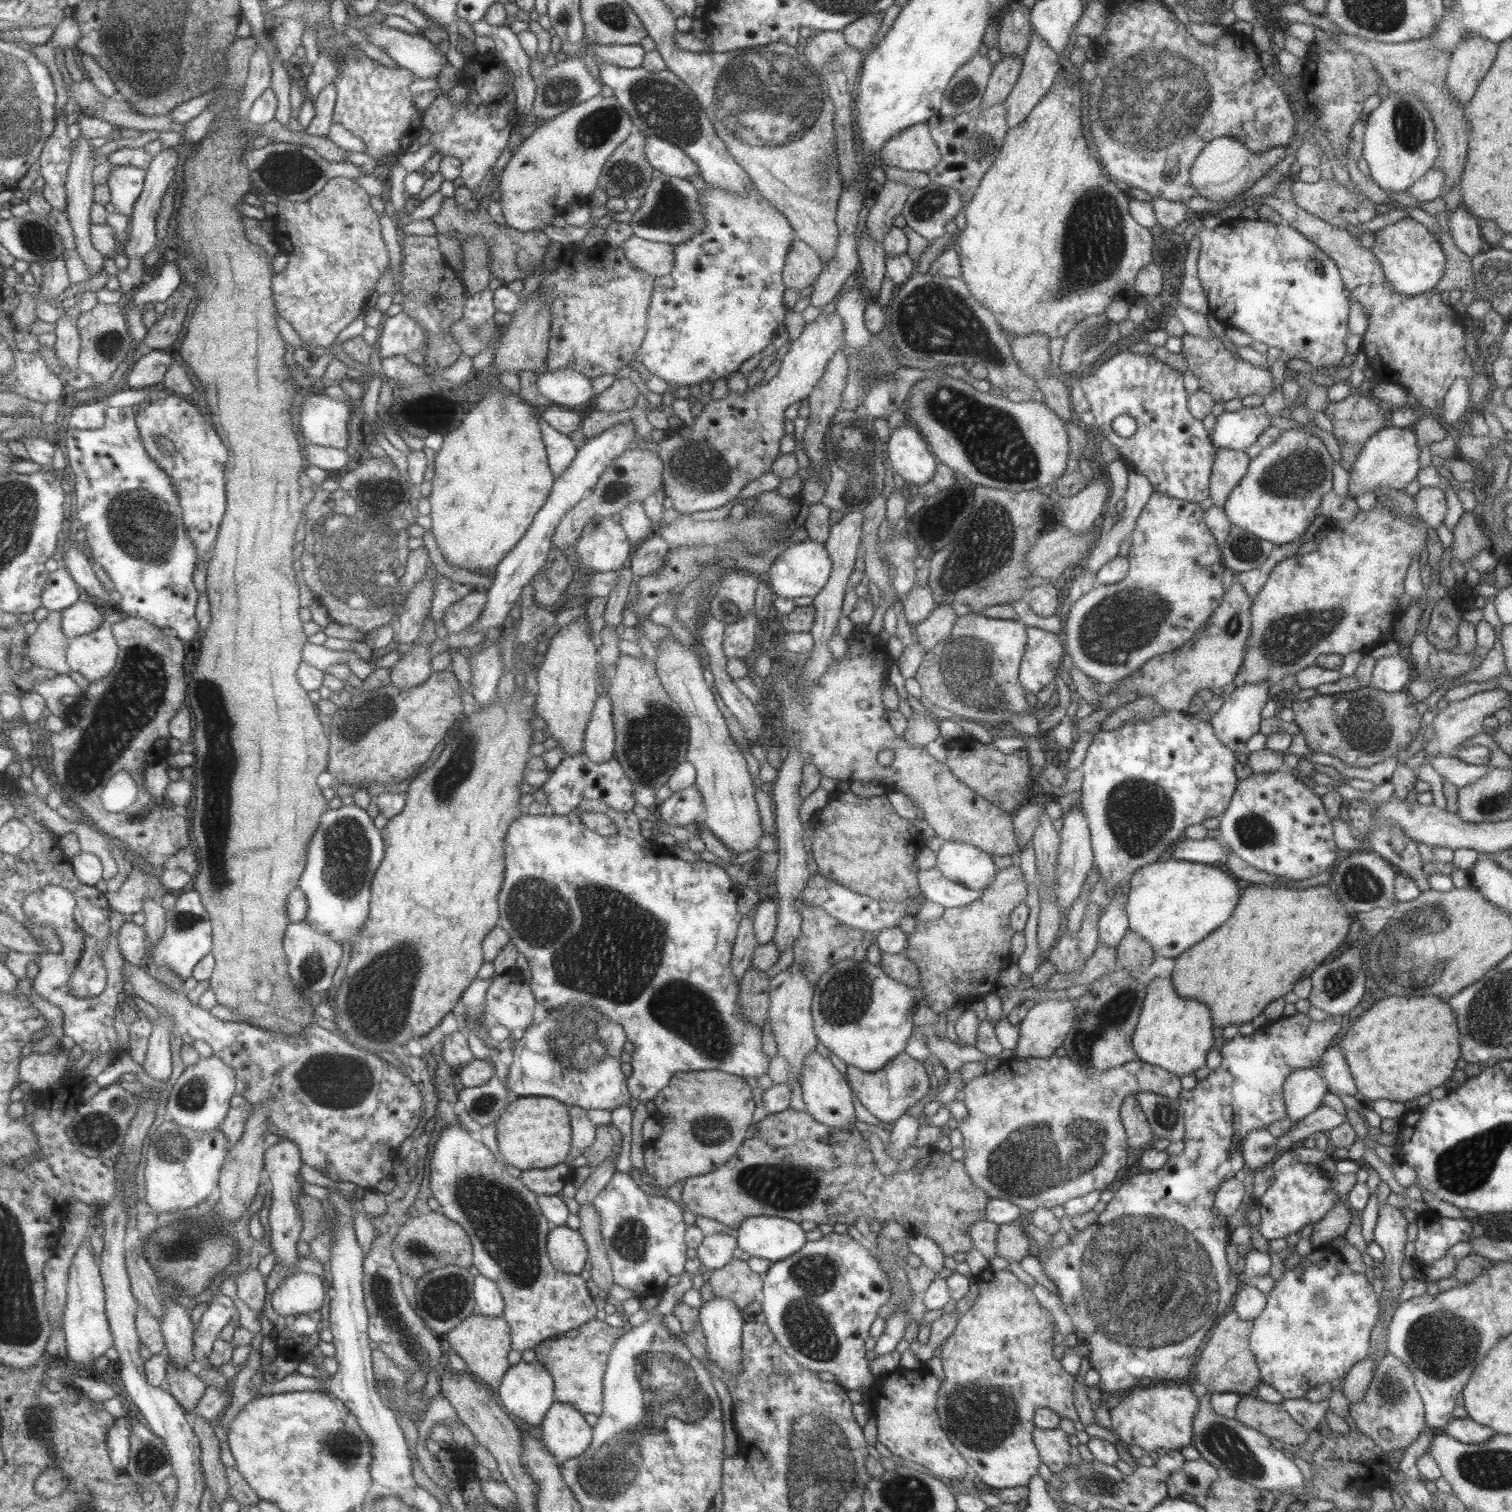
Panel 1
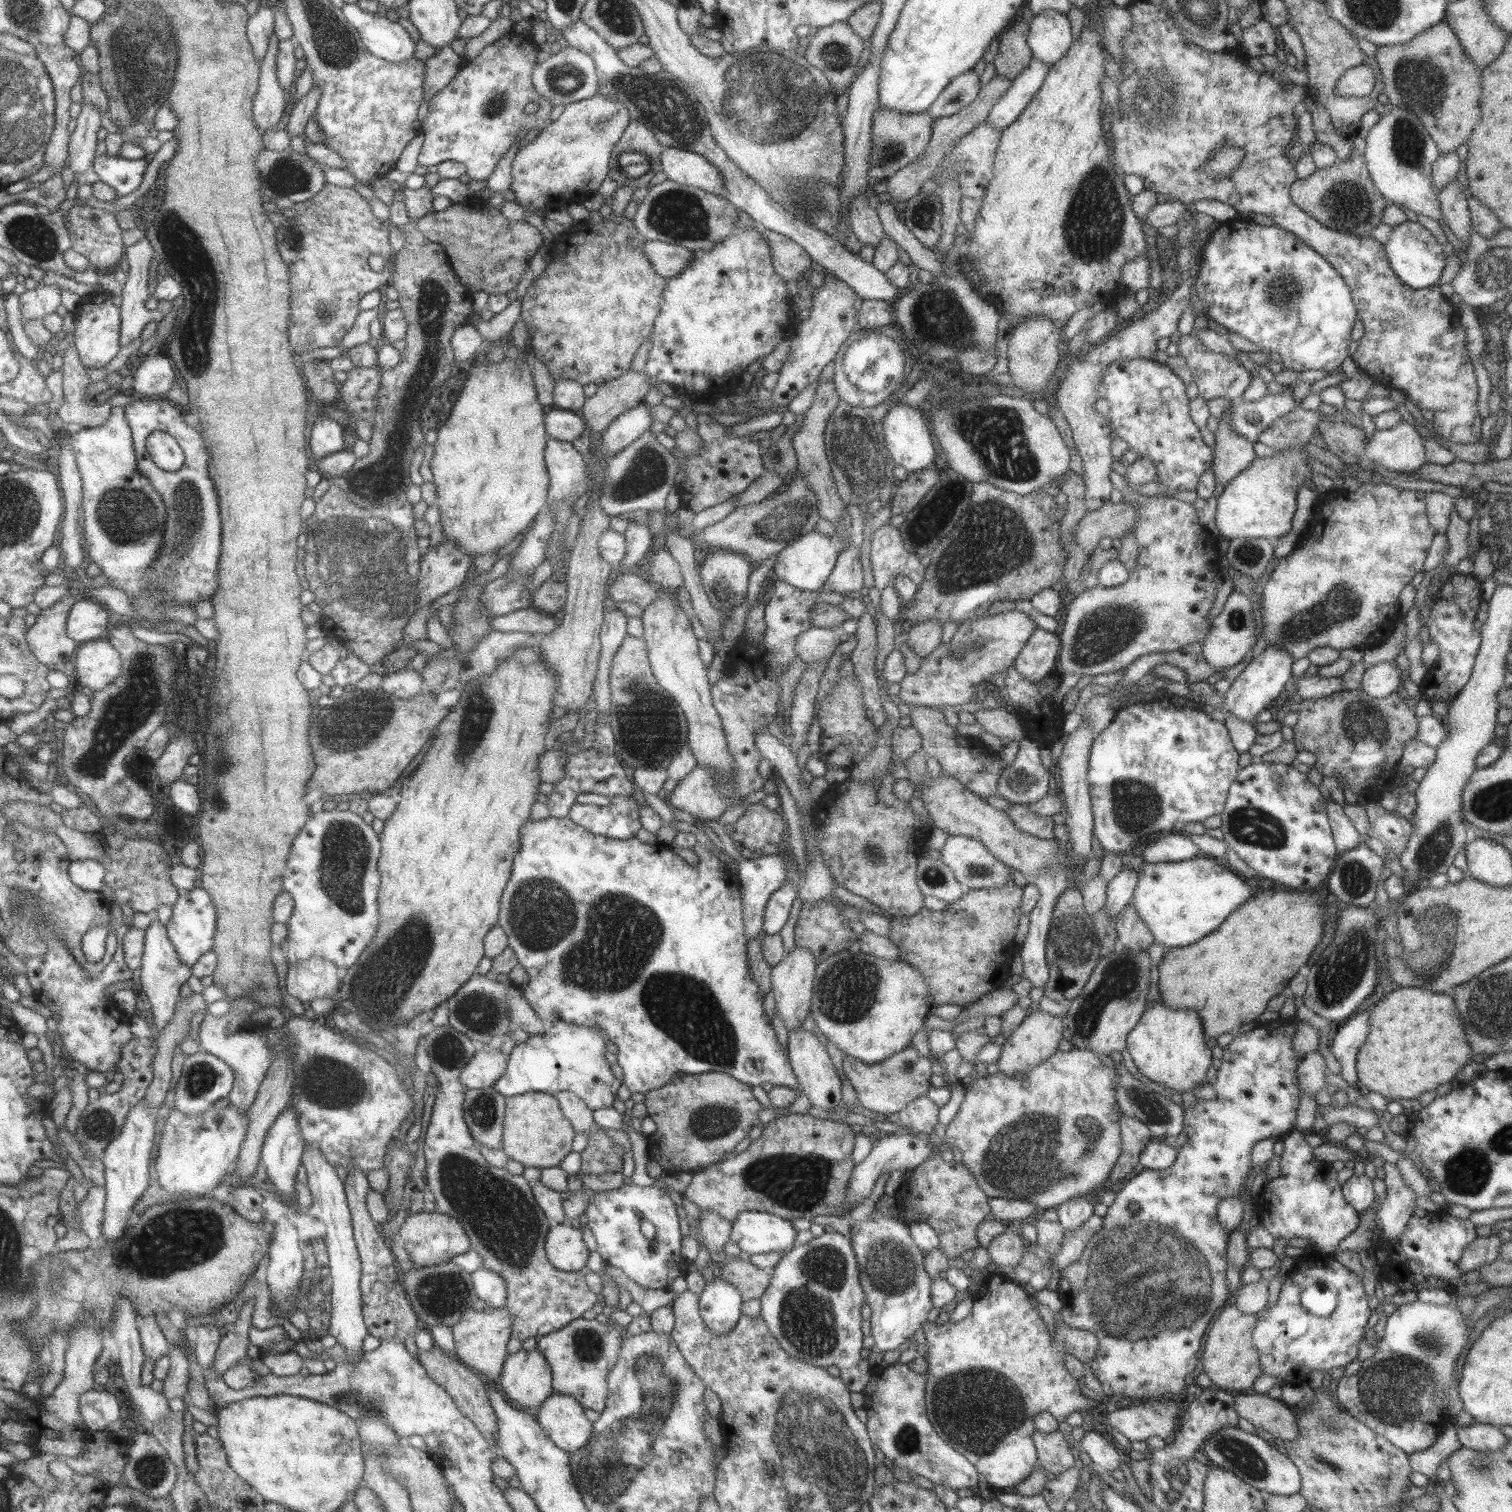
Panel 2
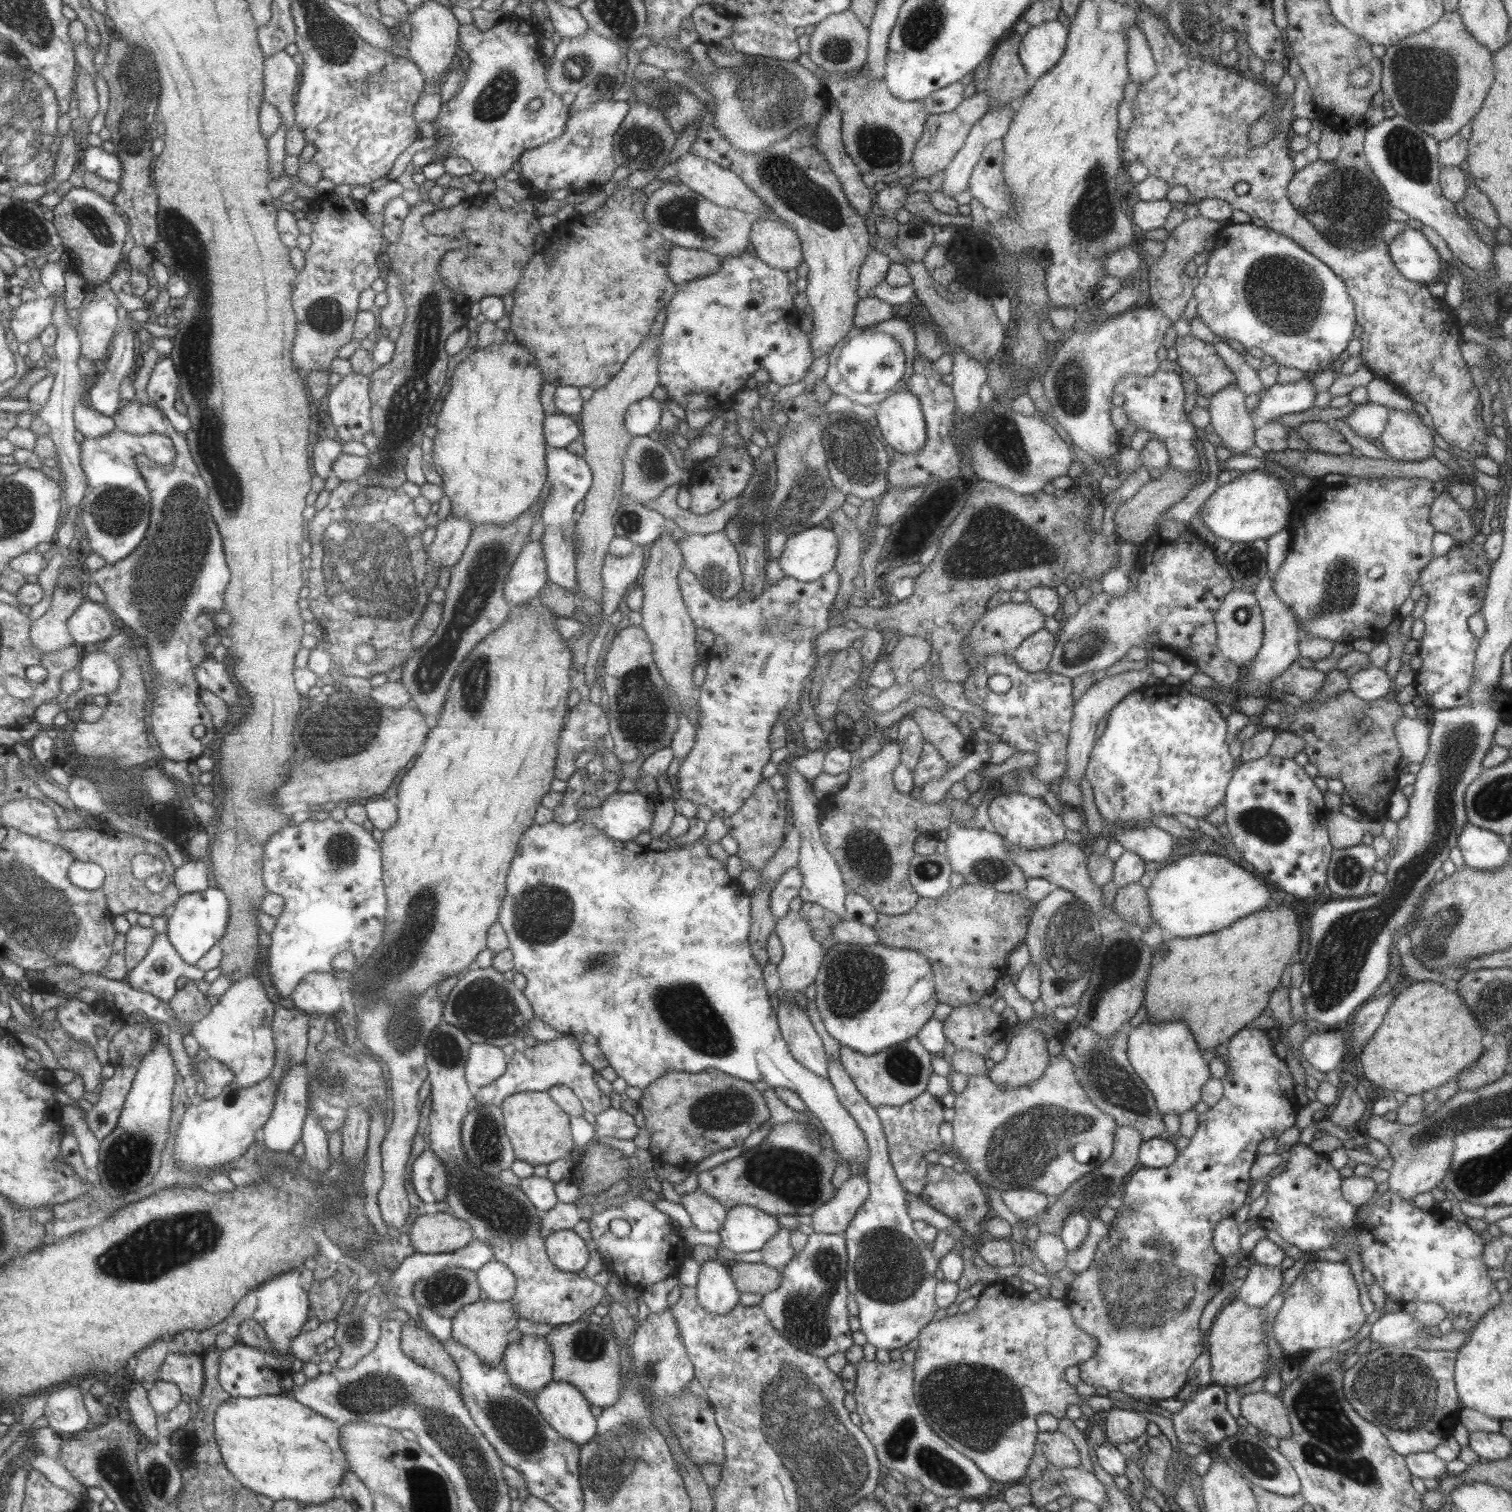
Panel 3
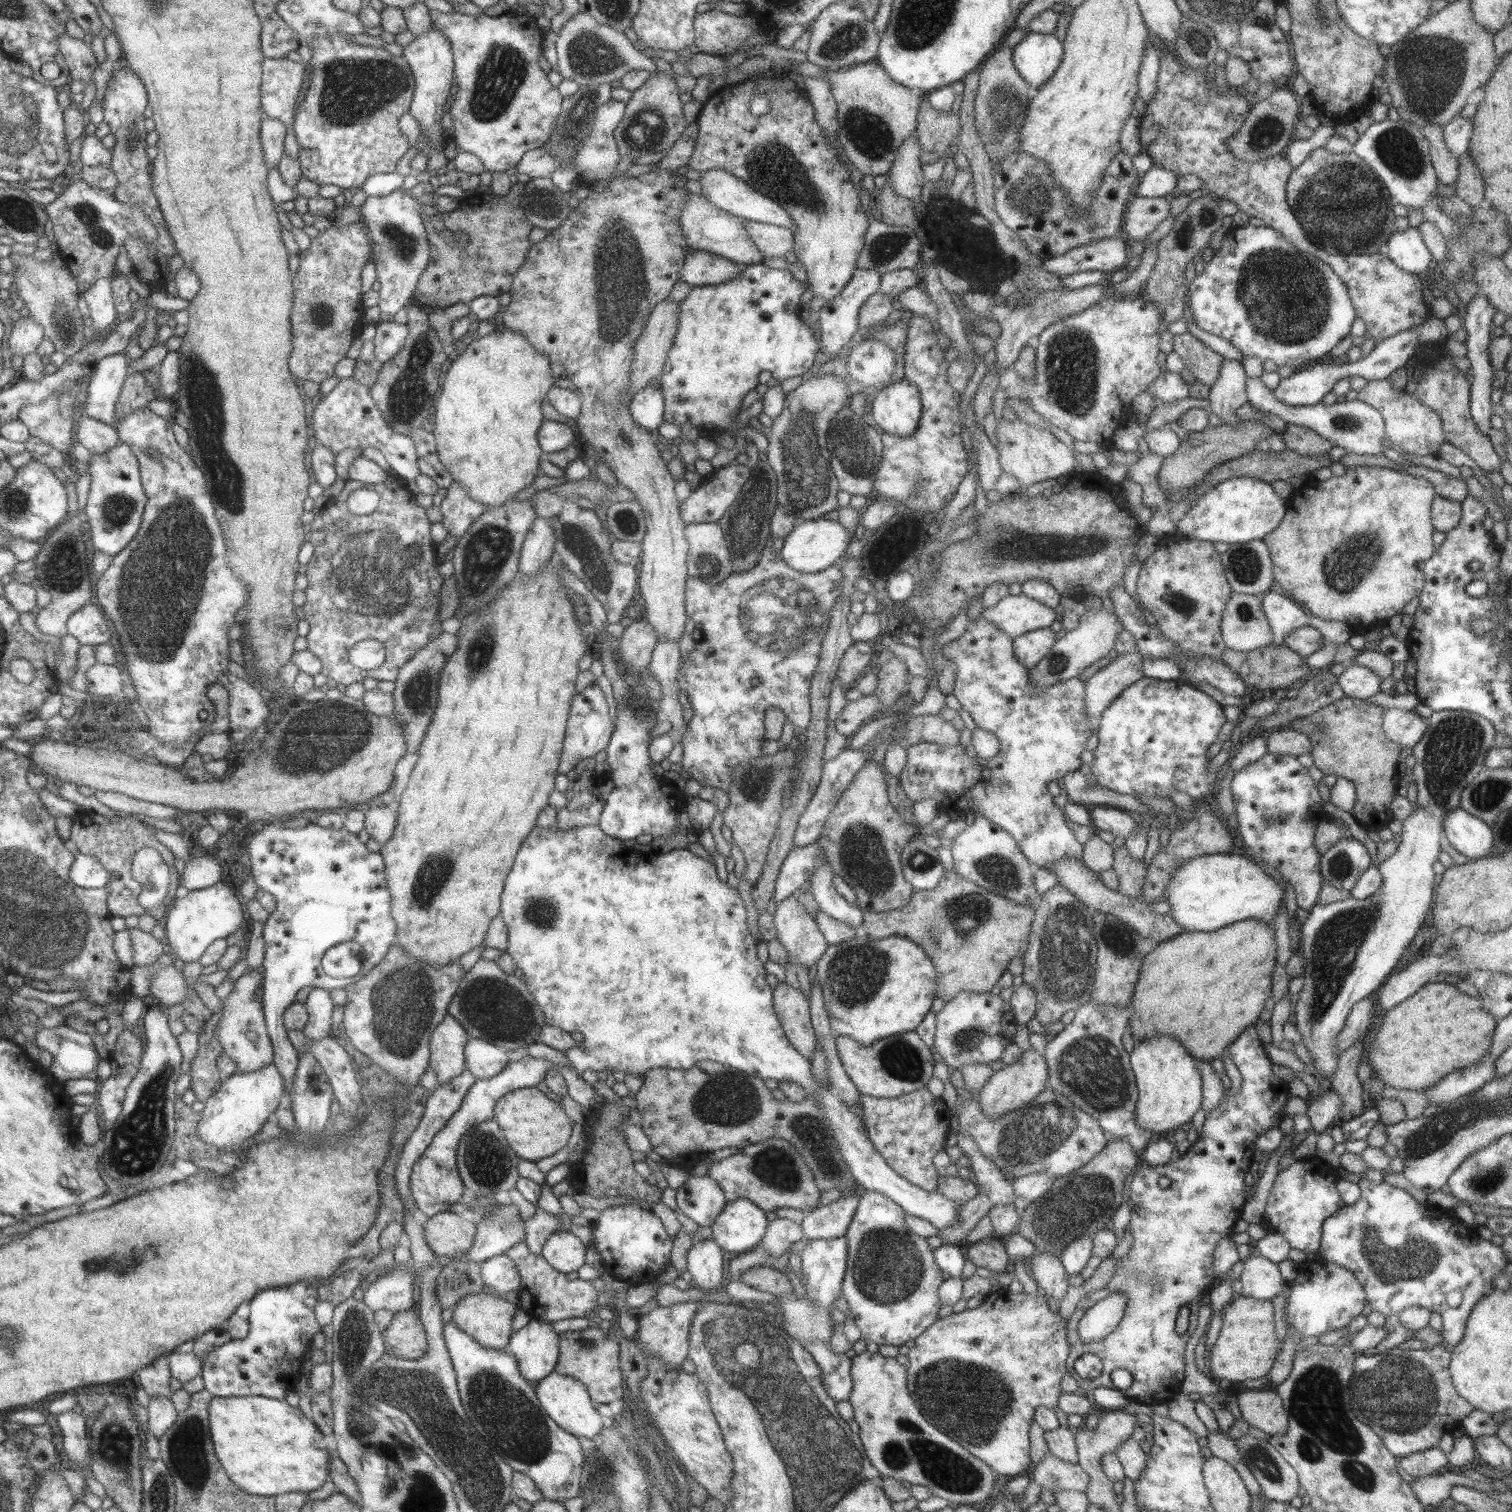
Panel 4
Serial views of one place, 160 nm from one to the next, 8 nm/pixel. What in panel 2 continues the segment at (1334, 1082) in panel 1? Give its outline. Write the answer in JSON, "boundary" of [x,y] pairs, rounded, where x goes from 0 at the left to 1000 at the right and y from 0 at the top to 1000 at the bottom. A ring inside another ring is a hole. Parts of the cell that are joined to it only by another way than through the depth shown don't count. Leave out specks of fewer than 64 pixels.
{"boundary":[[[896,669],[890,675],[888,680],[884,681],[883,686],[879,688],[879,694],[886,704],[886,711],[892,717],[894,723],[898,720],[897,698],[905,684],[905,669]]]}

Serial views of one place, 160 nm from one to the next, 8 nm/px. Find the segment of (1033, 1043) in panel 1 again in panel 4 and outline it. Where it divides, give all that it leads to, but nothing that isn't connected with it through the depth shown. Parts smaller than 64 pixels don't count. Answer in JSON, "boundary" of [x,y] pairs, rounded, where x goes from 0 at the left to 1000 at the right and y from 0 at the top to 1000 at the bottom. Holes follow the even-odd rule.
{"boundary":[[[683,694],[677,695],[673,702],[663,704],[659,708],[656,708],[654,714],[649,719],[646,727],[651,739],[660,739],[667,734],[673,734],[682,729],[692,718],[692,704],[688,696]]]}

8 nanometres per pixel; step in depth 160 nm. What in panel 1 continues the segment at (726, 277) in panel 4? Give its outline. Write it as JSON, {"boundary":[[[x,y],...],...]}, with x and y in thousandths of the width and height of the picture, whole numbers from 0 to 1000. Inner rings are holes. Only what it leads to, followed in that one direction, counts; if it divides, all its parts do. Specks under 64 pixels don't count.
{"boundary":[[[417,155],[410,161],[413,169],[421,178],[427,180],[432,184],[440,183],[444,178],[446,165],[440,160],[431,160]]]}

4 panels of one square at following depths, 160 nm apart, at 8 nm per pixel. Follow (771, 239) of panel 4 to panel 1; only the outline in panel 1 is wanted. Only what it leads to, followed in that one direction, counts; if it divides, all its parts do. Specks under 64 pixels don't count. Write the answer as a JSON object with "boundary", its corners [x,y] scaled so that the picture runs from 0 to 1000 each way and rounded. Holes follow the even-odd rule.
{"boundary":[[[524,158],[519,168],[517,187],[520,190],[527,192],[536,189],[543,180],[544,175],[541,168],[534,161],[528,158]]]}

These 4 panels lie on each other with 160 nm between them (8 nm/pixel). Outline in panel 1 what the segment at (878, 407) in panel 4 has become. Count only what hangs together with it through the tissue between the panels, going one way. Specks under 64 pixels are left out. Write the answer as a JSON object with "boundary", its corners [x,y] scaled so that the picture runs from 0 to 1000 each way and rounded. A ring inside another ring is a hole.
{"boundary":[[[597,280],[590,284],[585,298],[591,311],[599,319],[610,321],[617,316],[620,305],[605,282]]]}

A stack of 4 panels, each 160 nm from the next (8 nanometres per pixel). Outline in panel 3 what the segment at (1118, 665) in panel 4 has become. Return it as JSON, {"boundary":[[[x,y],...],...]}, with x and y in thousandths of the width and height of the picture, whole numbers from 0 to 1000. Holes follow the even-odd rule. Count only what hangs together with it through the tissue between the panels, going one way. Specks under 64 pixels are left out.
{"boundary":[[[760,442],[757,443],[744,443],[739,446],[732,447],[731,446],[728,450],[723,451],[719,456],[717,456],[716,460],[710,464],[709,470],[709,476],[708,478],[708,485],[706,493],[705,495],[706,509],[703,514],[706,514],[707,517],[714,519],[714,515],[717,512],[718,509],[722,495],[724,491],[724,481],[726,481],[726,478],[732,474],[732,471],[735,468],[737,468],[745,459],[747,459],[749,456],[757,454],[762,450],[761,444]]]}

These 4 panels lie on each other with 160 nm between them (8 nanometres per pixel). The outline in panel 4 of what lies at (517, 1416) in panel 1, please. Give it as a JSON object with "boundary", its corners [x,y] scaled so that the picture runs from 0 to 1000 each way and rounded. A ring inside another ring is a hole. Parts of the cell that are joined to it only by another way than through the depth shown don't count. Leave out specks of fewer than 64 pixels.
{"boundary":[[[351,871],[347,877],[339,880],[334,892],[341,897],[346,913],[353,916],[366,907],[370,883],[363,874]]]}

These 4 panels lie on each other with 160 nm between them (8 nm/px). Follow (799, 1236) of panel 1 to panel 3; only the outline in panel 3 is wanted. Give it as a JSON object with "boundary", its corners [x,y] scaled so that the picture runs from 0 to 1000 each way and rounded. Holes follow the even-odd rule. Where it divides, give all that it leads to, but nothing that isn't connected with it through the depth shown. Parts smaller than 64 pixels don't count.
{"boundary":[[[488,796],[480,800],[475,816],[478,825],[485,829],[497,828],[502,827],[515,812],[513,804],[493,796]]]}

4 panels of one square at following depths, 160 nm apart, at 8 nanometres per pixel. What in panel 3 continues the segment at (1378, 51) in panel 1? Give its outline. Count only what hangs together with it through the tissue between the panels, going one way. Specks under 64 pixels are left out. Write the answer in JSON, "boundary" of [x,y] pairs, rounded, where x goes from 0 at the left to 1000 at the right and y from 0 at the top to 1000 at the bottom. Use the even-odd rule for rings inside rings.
{"boundary":[[[955,8],[949,16],[928,24],[925,28],[917,31],[917,33],[913,52],[915,63],[920,67],[920,71],[924,77],[934,81],[950,93],[964,88],[970,79],[973,79],[973,77],[978,73],[983,58],[987,54],[987,34],[974,25],[964,8]]]}

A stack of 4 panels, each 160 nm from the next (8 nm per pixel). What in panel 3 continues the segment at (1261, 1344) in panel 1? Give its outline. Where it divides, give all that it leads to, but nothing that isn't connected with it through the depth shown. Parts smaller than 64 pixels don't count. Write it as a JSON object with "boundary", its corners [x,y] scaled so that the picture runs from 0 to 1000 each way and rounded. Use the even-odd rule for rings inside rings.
{"boundary":[[[871,833],[863,835],[856,848],[849,851],[847,856],[849,861],[841,877],[849,898],[861,901],[865,894],[884,890],[896,884],[903,871],[899,863],[899,853],[893,837],[887,834]]]}

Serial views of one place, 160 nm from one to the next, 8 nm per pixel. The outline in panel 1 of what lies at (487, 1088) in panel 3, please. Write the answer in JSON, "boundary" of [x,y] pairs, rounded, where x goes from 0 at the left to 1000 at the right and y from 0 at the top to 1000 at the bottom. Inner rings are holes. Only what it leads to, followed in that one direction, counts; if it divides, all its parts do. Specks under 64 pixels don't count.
{"boundary":[[[376,665],[375,667],[366,667],[366,668],[362,668],[361,669],[361,672],[359,673],[359,676],[356,676],[356,677],[350,678],[347,681],[347,684],[346,684],[346,687],[345,688],[339,690],[339,695],[339,695],[339,703],[337,704],[335,714],[333,714],[333,718],[340,722],[342,726],[347,725],[356,725],[356,726],[363,726],[367,728],[370,728],[371,730],[376,731],[378,730],[380,731],[383,731],[383,733],[386,733],[387,734],[390,733],[397,733],[397,734],[405,734],[405,733],[408,733],[410,731],[415,731],[417,726],[416,722],[414,719],[414,713],[412,711],[412,709],[409,707],[409,698],[411,697],[411,692],[415,689],[415,686],[413,686],[413,683],[412,683],[412,681],[409,679],[409,678],[407,677],[404,677],[404,675],[400,673],[399,671],[397,671],[394,667],[392,667],[391,665],[383,665],[380,667],[378,667]]]}

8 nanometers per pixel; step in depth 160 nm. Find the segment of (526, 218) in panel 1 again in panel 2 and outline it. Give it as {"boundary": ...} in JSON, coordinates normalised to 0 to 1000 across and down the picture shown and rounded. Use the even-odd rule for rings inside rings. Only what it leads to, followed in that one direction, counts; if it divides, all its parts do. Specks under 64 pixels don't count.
{"boundary":[[[393,63],[375,68],[369,78],[339,104],[338,114],[340,118],[337,125],[343,136],[333,132],[331,142],[338,147],[346,146],[349,140],[355,143],[354,139],[360,139],[362,142],[363,132],[366,128],[367,132],[374,130],[378,134],[383,134],[394,128],[401,117],[403,101],[417,79],[415,73],[408,65]]]}

